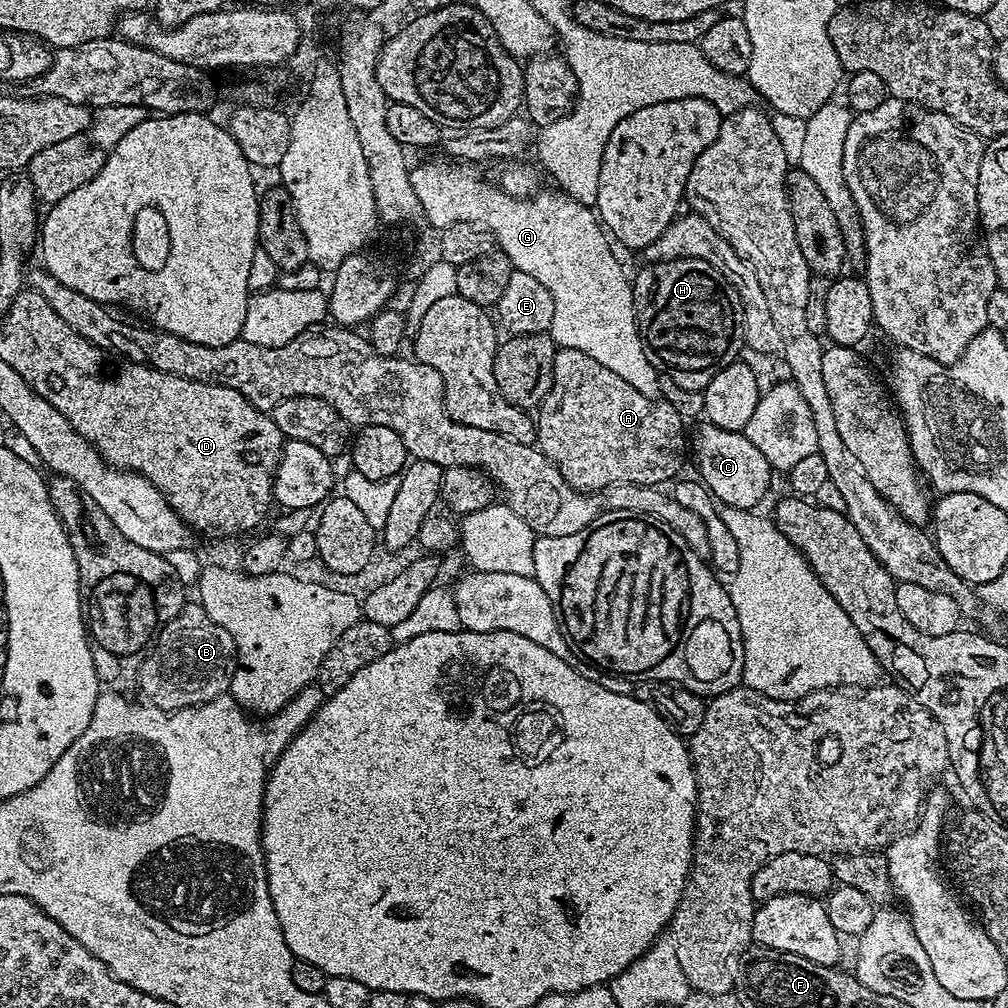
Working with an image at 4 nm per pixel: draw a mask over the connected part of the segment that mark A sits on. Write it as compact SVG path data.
M560 348L554 358L552 385L534 416L535 443L544 457L560 471L562 478L580 492L597 492L615 484L664 486L681 475L684 452L686 456L686 421L672 404L656 403L660 402L634 390L634 386L618 378L614 370L606 370L602 362L594 362L590 354L582 354L582 350L573 348Z

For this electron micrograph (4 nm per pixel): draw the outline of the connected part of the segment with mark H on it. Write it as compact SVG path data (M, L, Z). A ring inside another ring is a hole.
M694 256L683 260L657 260L645 263L645 268L631 281L636 307L636 325L644 347L648 350L650 362L657 372L668 376L675 387L682 390L703 392L712 381L714 374L726 366L737 363L736 356L745 347L744 304L738 290L728 280L727 275L710 262Z

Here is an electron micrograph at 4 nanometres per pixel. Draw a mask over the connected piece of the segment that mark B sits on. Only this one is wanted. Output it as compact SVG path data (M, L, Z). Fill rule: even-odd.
M188 602L177 616L165 619L154 637L150 653L142 660L138 692L164 712L198 708L216 696L225 695L236 669L236 643L231 634L206 614L199 603Z

